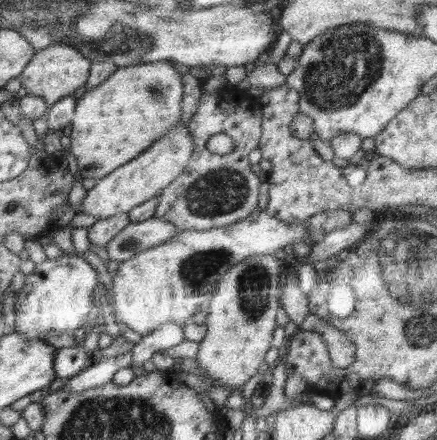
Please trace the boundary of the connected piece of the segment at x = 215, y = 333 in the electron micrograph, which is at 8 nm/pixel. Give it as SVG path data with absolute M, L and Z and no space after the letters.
M274 255L248 256L240 263L234 264L218 280L215 292L210 302L206 305L208 315L205 322L206 335L199 342L197 361L200 370L209 375L209 378L217 380L219 386L237 386L233 392L240 392L244 384L252 383L257 369L263 364L267 352L271 349L273 330L277 324L275 314L279 310L280 296L282 293L279 284L279 266Z

